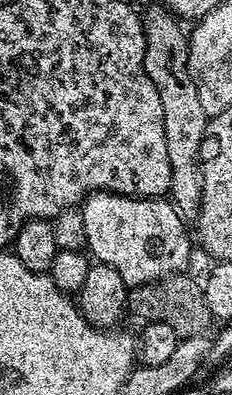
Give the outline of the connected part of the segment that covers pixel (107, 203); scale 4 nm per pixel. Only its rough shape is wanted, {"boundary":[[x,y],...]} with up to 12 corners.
{"boundary":[[92,192],[85,248],[125,284],[188,269],[168,199]]}

